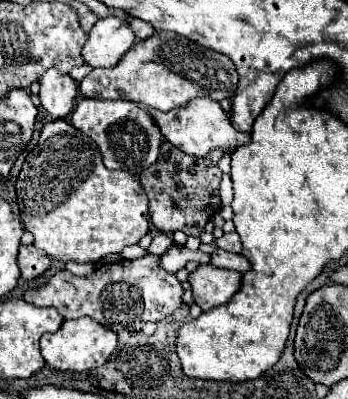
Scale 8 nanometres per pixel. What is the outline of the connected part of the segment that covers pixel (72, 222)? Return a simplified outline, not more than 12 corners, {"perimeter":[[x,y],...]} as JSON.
{"perimeter":[[64,120],[16,182],[54,260],[98,262],[148,234],[140,180]]}

